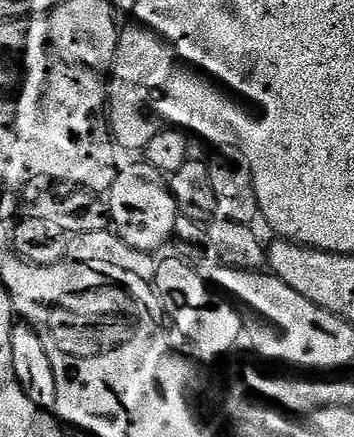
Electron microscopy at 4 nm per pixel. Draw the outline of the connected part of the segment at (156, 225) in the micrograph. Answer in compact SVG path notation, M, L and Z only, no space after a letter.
M147 163L128 165L119 170L114 183L106 194L106 208L111 228L130 247L152 255L155 249L171 242L176 228L176 204L174 195L168 189L165 174L159 173Z

